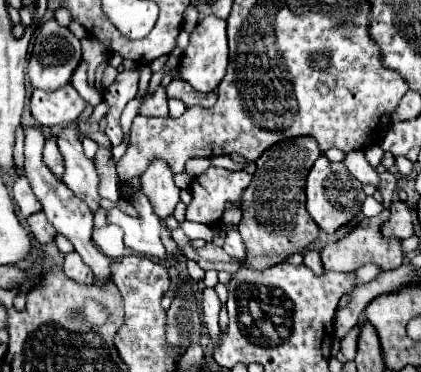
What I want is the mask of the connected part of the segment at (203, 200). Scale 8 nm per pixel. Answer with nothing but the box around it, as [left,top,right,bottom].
[186,166,252,226]

